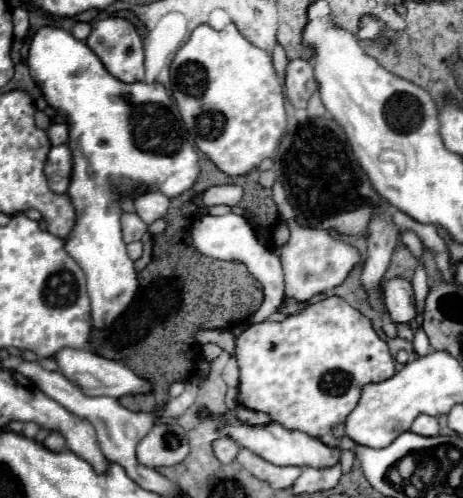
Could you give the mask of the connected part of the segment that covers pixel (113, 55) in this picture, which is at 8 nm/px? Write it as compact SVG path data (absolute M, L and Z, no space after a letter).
M111 16L111 18L105 18L105 20L93 22L91 34L85 42L99 56L103 66L107 66L107 70L111 74L115 74L115 78L119 78L121 82L143 80L143 40L141 40L135 24L131 24L127 18Z

